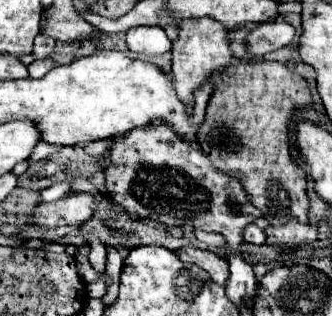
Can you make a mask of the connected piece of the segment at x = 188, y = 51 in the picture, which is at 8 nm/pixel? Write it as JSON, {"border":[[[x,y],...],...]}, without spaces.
{"border":[[[208,18],[188,20],[178,30],[180,36],[172,48],[172,78],[178,98],[184,102],[186,110],[192,112],[194,90],[198,90],[204,82],[208,82],[214,72],[226,70],[232,64],[232,52],[230,52],[230,42],[226,38],[228,30],[222,24],[216,24],[214,20]]]}

